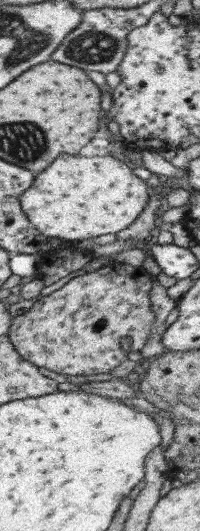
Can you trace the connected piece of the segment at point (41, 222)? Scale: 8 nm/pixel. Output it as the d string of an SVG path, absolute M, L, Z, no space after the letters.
M60 155L40 175L32 187L20 195L20 206L28 221L46 238L65 239L68 244L99 235L117 234L126 229L149 203L147 183L133 172L134 169L111 155L104 157L72 157Z

